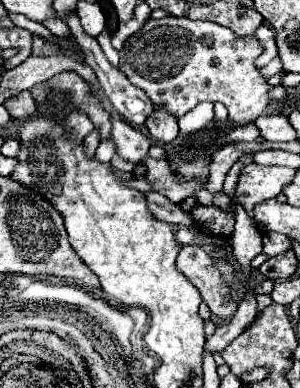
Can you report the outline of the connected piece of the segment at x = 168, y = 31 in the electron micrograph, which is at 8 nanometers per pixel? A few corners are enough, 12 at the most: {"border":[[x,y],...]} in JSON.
{"border":[[149,19],[119,69],[183,117],[221,101],[245,127],[267,113],[257,37]]}

